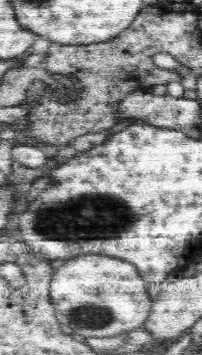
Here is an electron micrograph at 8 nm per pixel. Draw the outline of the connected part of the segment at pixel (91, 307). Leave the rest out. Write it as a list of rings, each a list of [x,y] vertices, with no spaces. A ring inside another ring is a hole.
[[[98,254],[76,256],[57,268],[51,276],[49,295],[52,299],[58,322],[70,326],[73,332],[84,338],[114,337],[121,332],[139,327],[151,312],[151,299],[147,294],[147,282],[142,280],[137,268],[126,264],[125,260]]]

